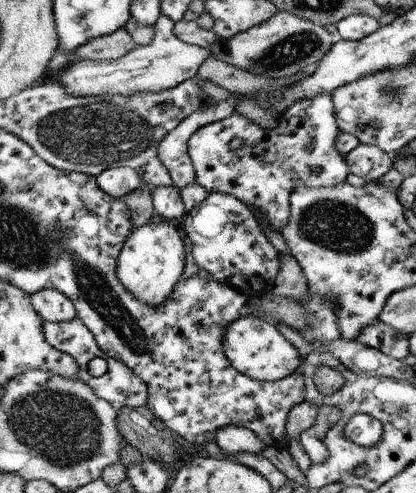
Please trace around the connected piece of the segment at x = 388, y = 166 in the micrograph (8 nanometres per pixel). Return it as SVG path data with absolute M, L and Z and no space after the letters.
M360 144L345 157L350 173L363 178L365 182L384 178L394 166L393 156L377 146Z

